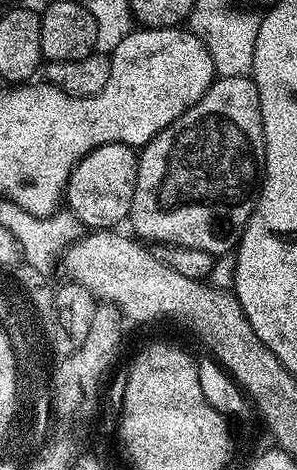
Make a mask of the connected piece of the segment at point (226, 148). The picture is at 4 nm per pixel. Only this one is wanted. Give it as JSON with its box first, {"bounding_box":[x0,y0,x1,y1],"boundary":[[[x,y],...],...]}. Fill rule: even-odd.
{"bounding_box":[129,76,266,256],"boundary":[[[232,76],[231,78],[215,77],[214,83],[208,88],[208,92],[188,112],[184,112],[168,128],[159,132],[154,141],[141,147],[138,154],[138,175],[136,176],[136,192],[132,196],[132,208],[130,209],[129,225],[134,225],[133,233],[139,239],[151,238],[154,244],[169,244],[172,246],[187,246],[188,248],[204,248],[204,252],[215,256],[223,256],[231,253],[242,239],[242,230],[248,224],[252,216],[254,206],[258,203],[258,192],[264,182],[266,172],[266,141],[264,140],[264,124],[262,123],[262,109],[260,108],[260,96],[250,76]]]}

